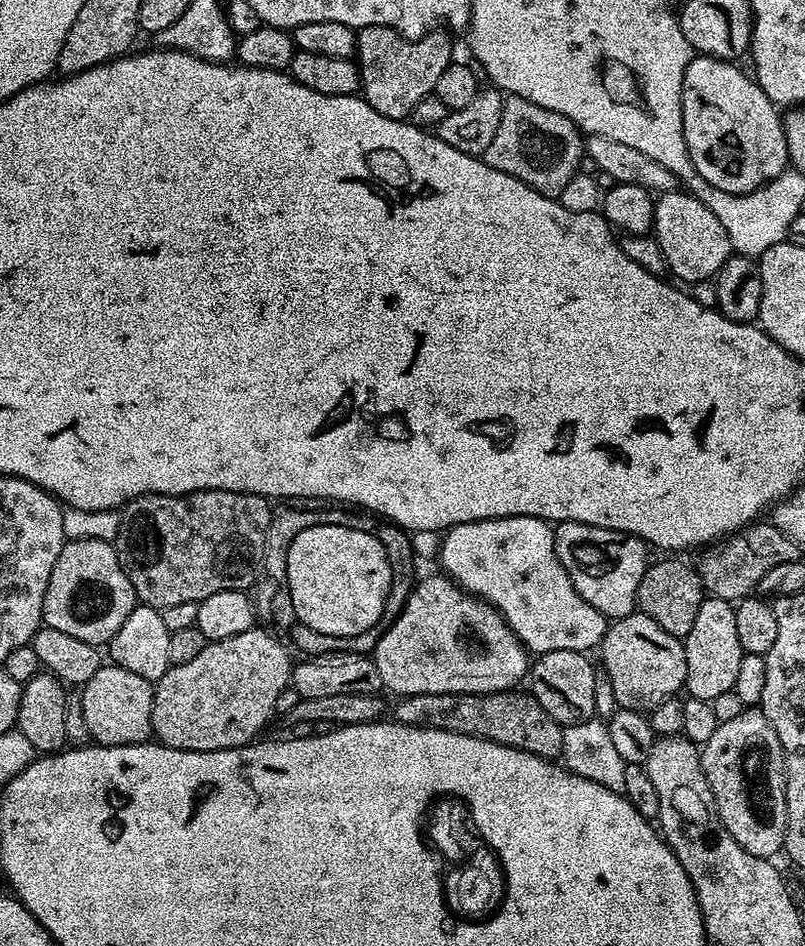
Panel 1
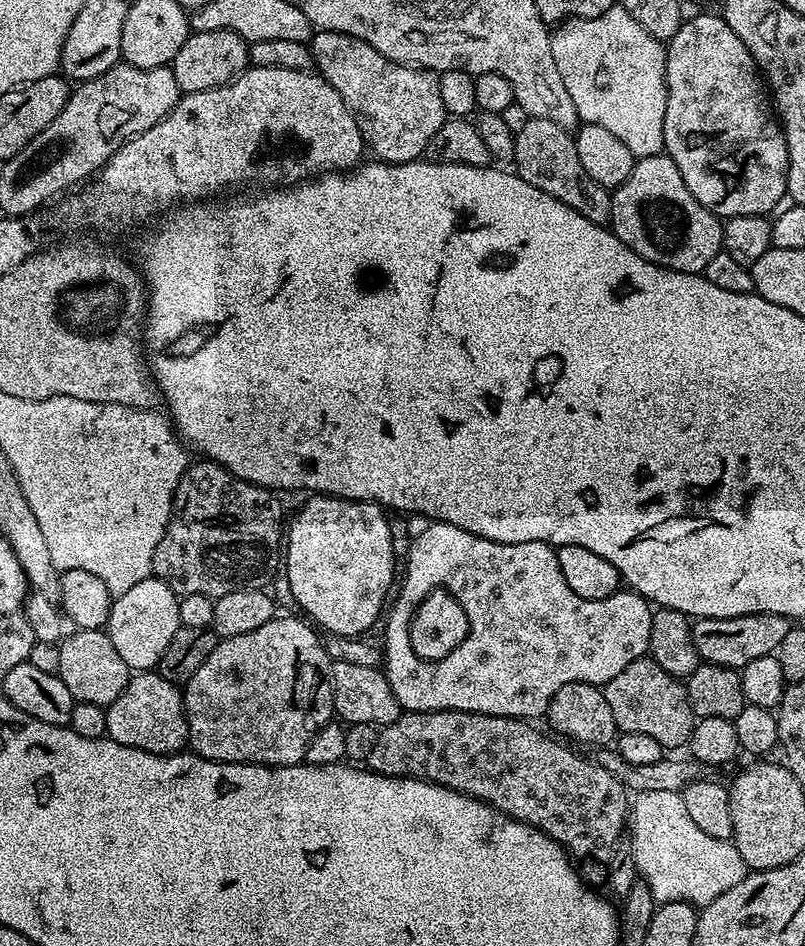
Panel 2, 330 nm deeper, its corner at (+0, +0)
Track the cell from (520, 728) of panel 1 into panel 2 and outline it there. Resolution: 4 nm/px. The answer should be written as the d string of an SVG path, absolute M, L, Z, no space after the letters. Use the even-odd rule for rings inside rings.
M442 709L440 712L404 712L398 719L389 724L383 725L377 731L374 750L370 750L366 761L367 767L371 771L383 776L409 776L415 780L428 780L432 784L440 784L443 788L449 788L455 792L460 792L464 796L472 796L476 800L481 800L483 804L488 804L504 815L521 820L523 824L529 824L532 828L544 832L552 840L556 840L564 847L564 851L576 856L592 856L595 852L600 852L603 848L608 848L620 835L625 835L626 825L630 820L630 796L623 784L610 774L610 770L602 770L602 766L596 764L595 759L579 756L576 752L571 752L567 743L553 738L547 731L539 732L538 729L526 720L515 720L509 716L487 716L477 712L455 712L454 710Z

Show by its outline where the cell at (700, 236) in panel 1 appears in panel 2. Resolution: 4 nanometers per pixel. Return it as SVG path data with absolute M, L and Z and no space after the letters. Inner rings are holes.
M666 154L639 157L630 178L611 193L610 231L634 254L671 272L703 273L706 262L723 249L721 218L690 191L678 166Z

